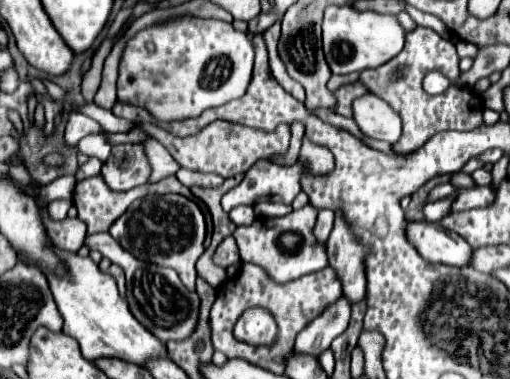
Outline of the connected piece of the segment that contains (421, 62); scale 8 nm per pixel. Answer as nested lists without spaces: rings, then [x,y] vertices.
[[[417,26],[415,30],[405,34],[405,46],[395,58],[391,58],[387,64],[379,68],[365,70],[359,74],[359,82],[371,94],[385,100],[399,114],[403,132],[401,132],[401,138],[393,146],[399,154],[411,154],[413,150],[419,150],[437,132],[443,132],[443,130],[465,132],[483,124],[483,118],[481,118],[483,102],[473,90],[449,86],[443,94],[437,94],[437,96],[429,96],[423,90],[421,82],[425,74],[431,70],[439,70],[451,82],[455,82],[459,76],[459,56],[453,42],[443,40],[439,34],[435,34],[429,28]]]

